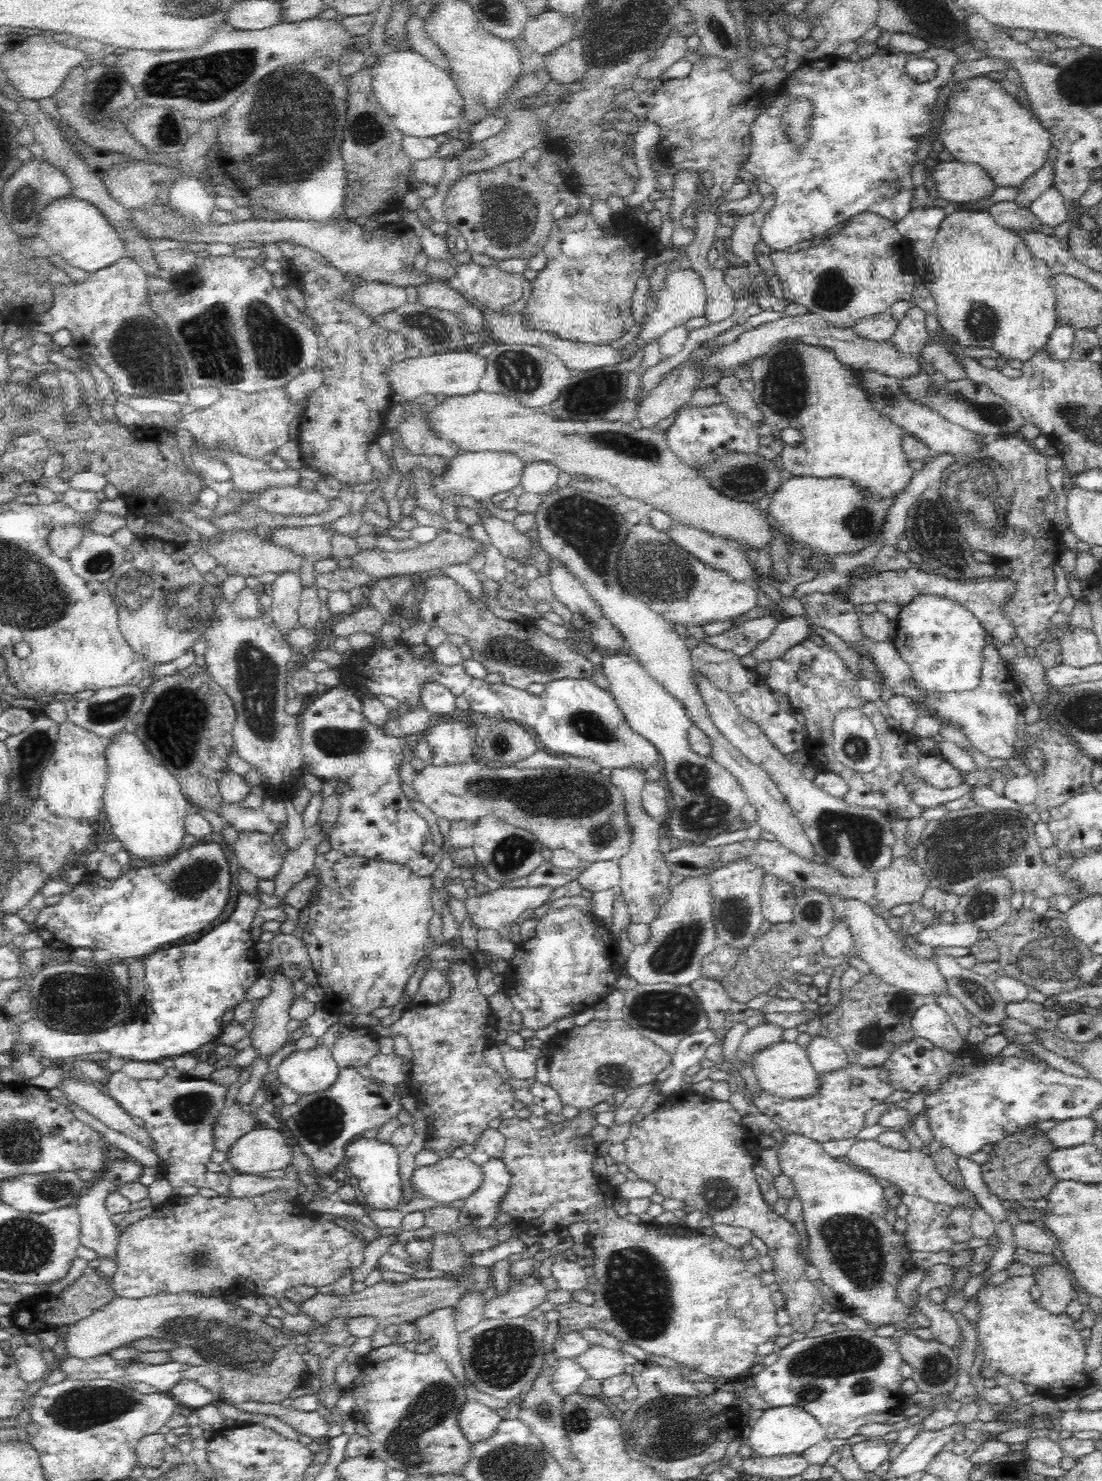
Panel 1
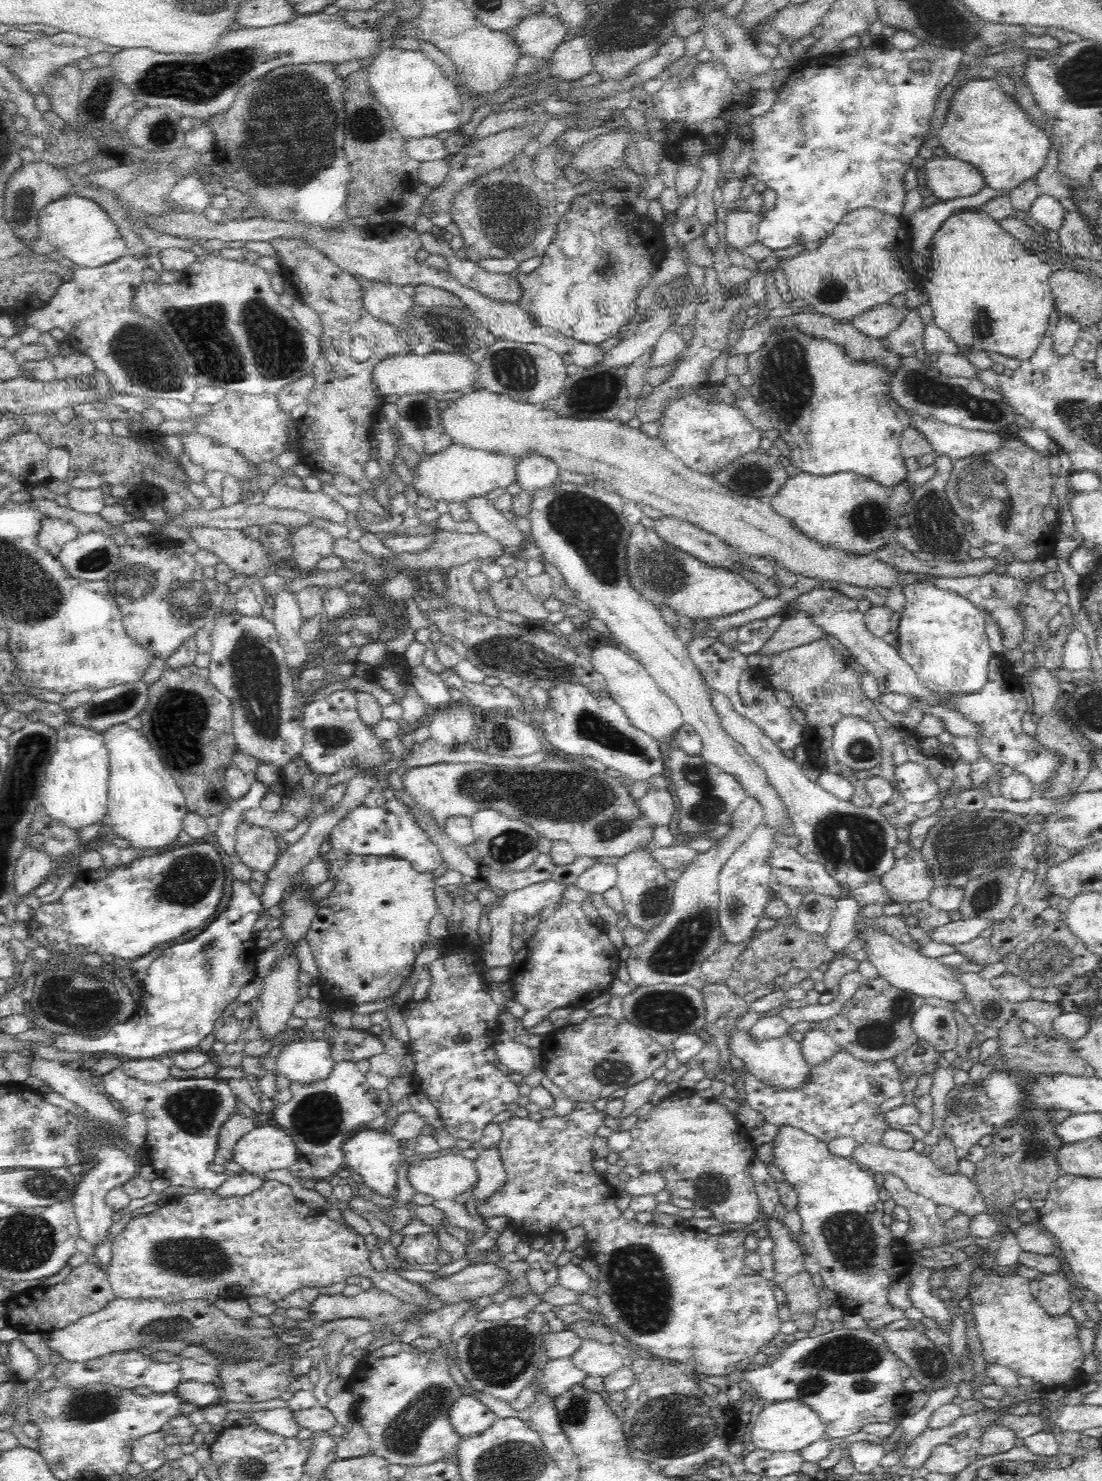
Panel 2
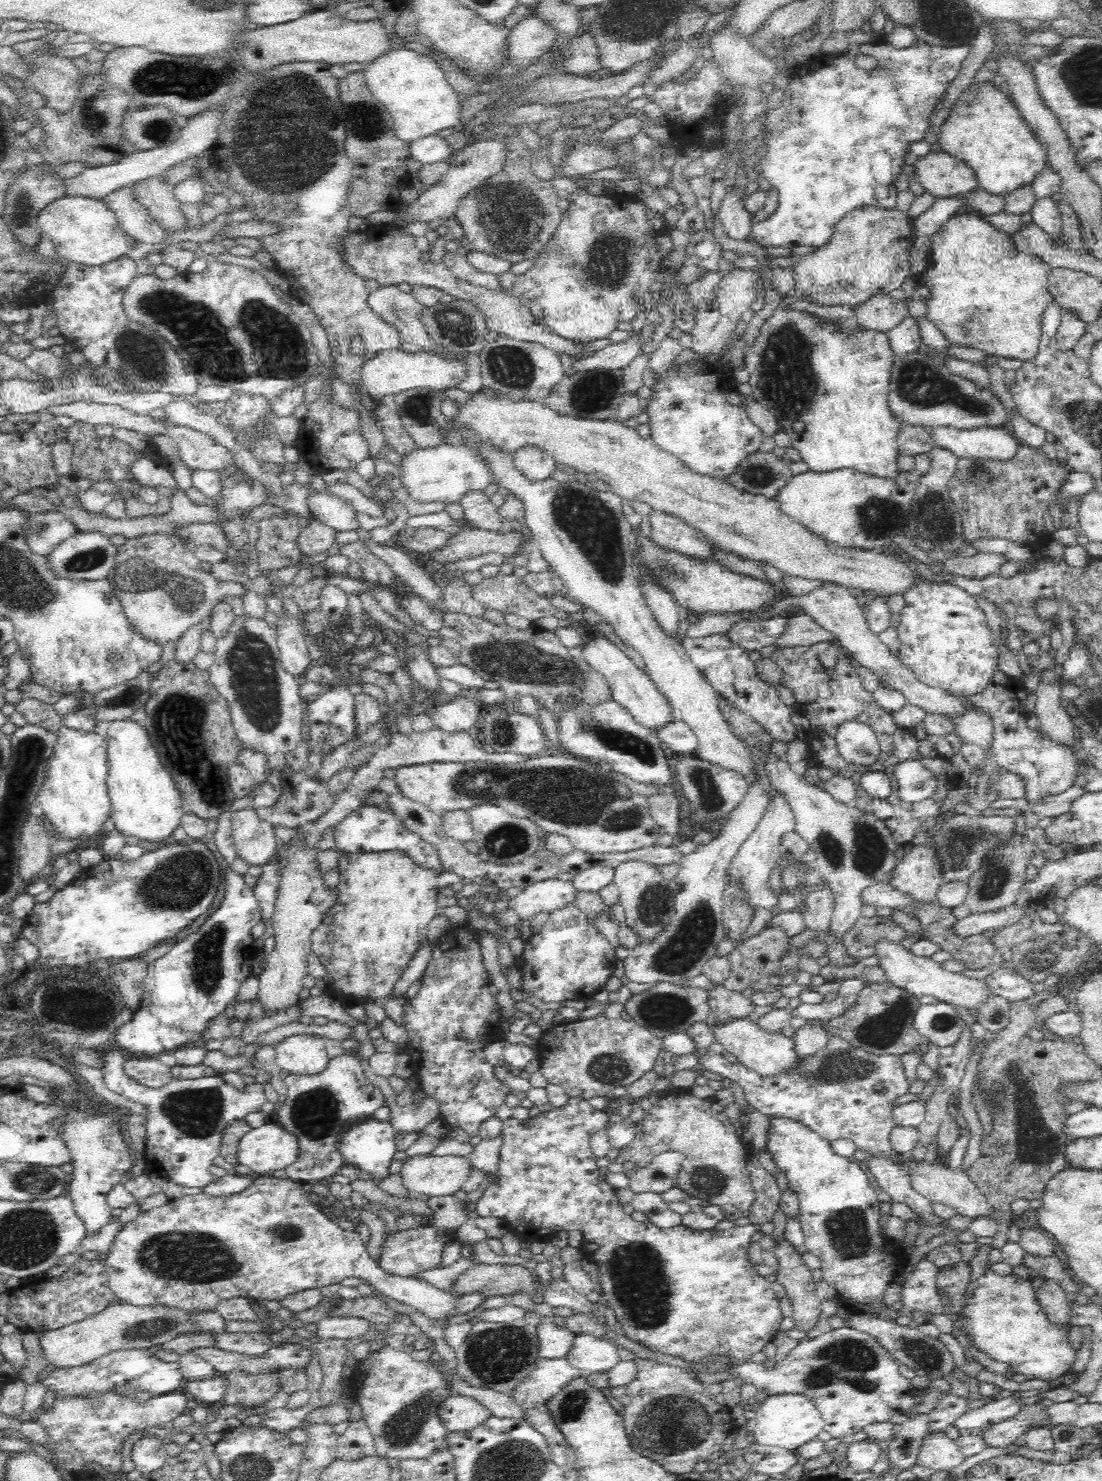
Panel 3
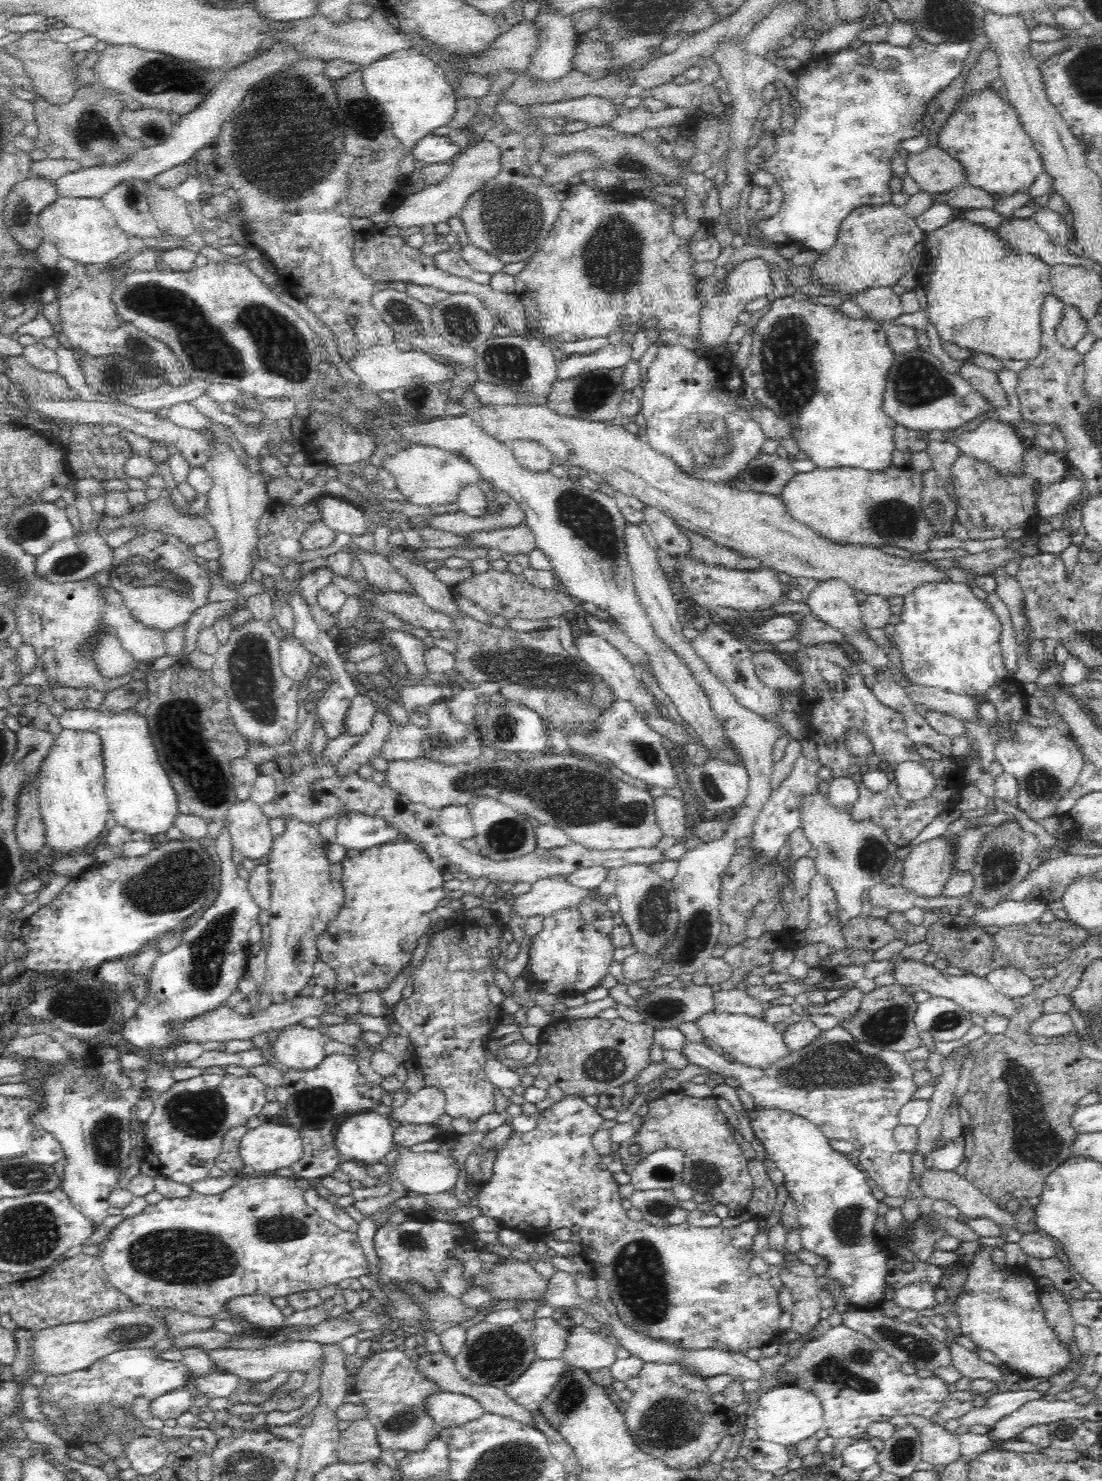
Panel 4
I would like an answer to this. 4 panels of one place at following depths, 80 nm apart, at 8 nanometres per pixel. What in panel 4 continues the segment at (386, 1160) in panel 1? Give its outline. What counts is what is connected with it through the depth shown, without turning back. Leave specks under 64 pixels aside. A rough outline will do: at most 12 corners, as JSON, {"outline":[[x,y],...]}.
{"outline":[[349,1117],[335,1134],[340,1160],[368,1168],[394,1148],[388,1118]]}

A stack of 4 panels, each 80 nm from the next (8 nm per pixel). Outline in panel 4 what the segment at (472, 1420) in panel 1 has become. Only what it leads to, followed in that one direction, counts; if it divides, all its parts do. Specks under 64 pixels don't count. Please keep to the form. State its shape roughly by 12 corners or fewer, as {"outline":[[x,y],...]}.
{"outline":[[448,1391],[428,1398],[441,1428],[460,1428],[484,1416],[475,1398]]}

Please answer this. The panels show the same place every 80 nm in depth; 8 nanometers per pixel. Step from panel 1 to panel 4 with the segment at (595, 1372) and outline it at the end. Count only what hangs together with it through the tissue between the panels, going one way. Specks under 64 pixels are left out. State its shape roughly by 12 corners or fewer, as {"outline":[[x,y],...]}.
{"outline":[[580,1326],[563,1359],[589,1373],[611,1368],[617,1346]]}

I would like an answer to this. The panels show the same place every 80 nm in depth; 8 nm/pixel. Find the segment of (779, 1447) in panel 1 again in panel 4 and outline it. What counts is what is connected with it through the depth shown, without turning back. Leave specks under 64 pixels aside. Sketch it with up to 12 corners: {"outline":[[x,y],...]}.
{"outline":[[795,1386],[761,1394],[758,1438],[786,1449],[824,1427],[814,1394]]}

